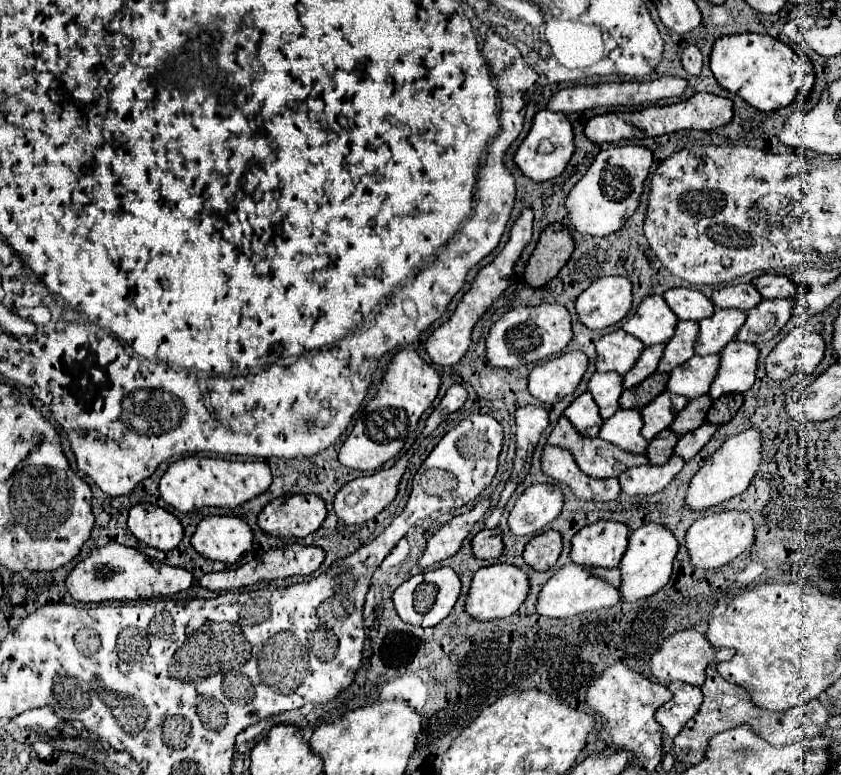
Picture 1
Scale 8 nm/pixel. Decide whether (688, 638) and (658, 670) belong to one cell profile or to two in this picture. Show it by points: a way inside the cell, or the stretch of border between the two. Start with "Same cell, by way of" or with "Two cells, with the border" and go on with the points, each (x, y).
Same cell, by way of (657, 666)

